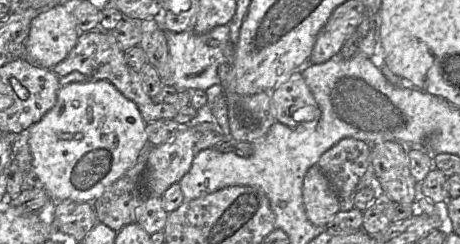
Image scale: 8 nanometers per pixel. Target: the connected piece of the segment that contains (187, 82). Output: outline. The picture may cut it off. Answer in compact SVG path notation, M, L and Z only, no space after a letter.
M219 25L205 34L197 34L192 29L180 33L166 32L170 56L171 75L163 80L177 90L203 90L219 83L218 65L223 60L224 48L229 41L229 26Z

